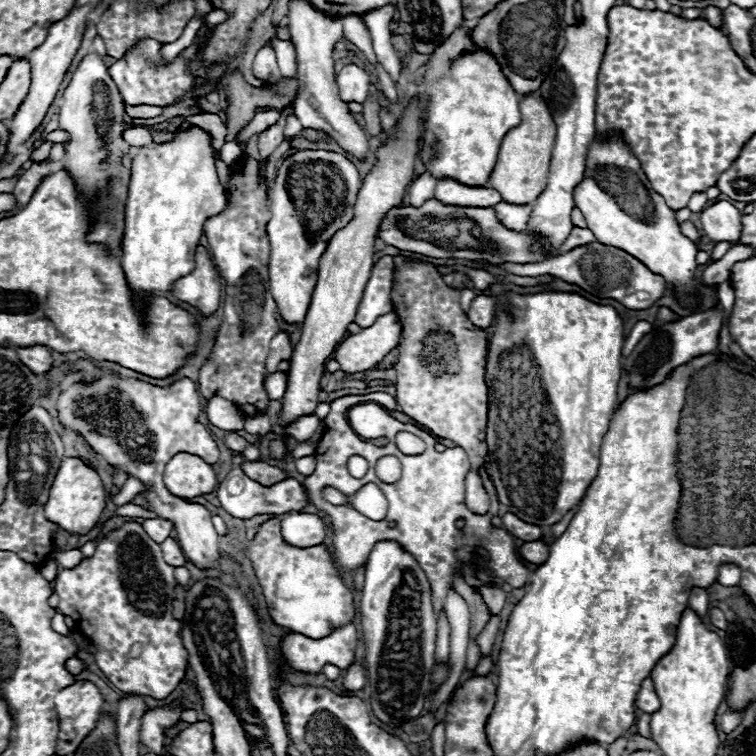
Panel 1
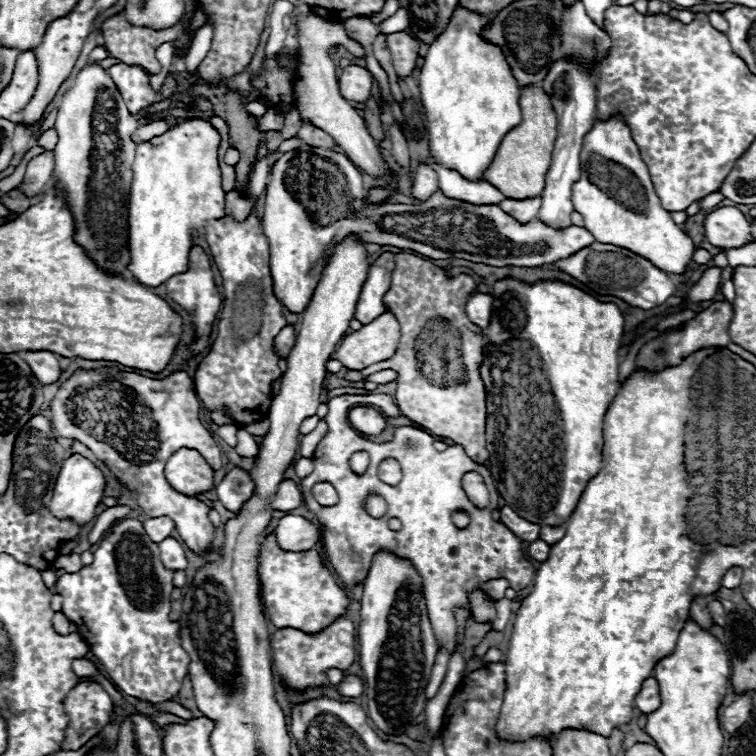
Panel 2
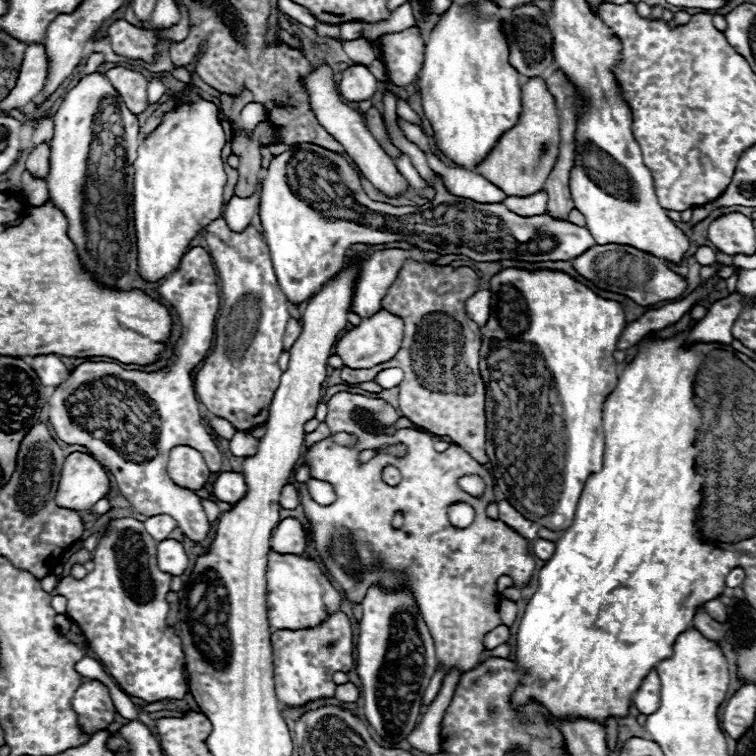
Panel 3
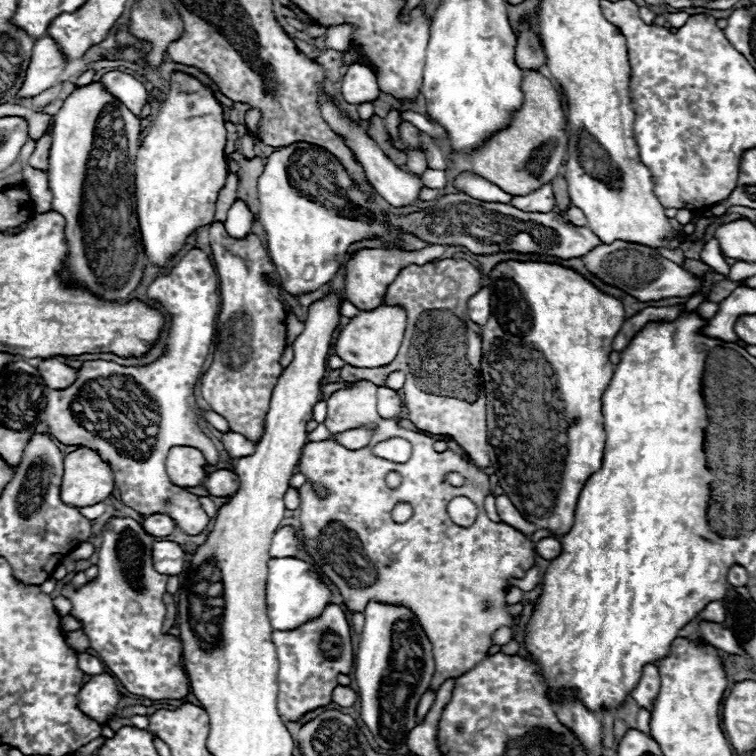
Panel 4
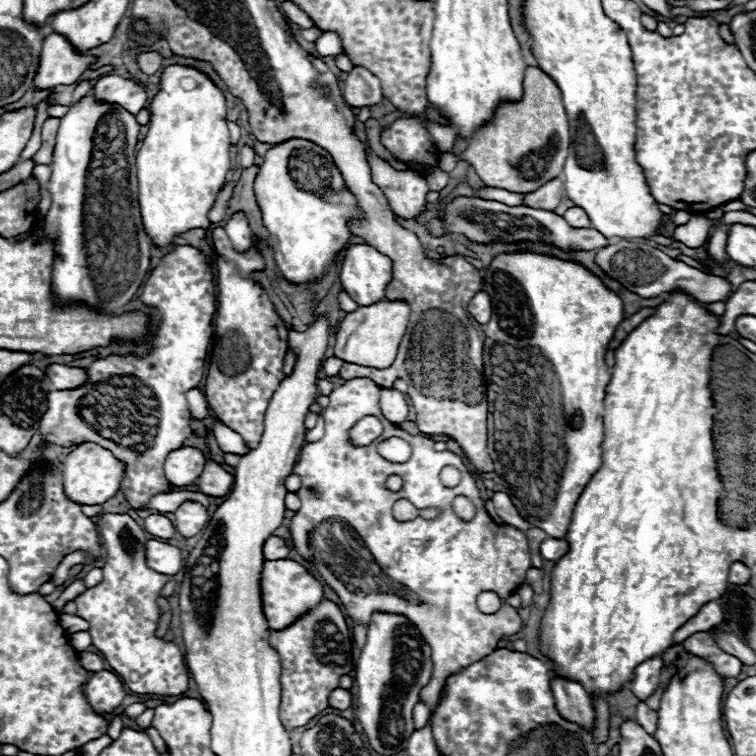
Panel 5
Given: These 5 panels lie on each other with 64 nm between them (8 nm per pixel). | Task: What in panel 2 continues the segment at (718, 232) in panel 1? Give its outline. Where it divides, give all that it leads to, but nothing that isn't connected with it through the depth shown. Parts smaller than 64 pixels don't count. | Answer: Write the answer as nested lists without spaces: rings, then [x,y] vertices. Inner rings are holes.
[[[720,206],[706,214],[704,230],[710,244],[718,248],[738,248],[750,242],[748,218],[738,208]]]

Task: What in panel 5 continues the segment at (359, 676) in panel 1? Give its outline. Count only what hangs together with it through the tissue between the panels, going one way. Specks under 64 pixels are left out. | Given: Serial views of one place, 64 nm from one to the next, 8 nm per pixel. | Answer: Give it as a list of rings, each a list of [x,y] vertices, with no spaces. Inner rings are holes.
[[[336,688],[336,690],[330,694],[330,706],[332,706],[332,708],[340,708],[340,710],[350,708],[350,706],[352,706],[352,694],[350,694],[350,690]]]

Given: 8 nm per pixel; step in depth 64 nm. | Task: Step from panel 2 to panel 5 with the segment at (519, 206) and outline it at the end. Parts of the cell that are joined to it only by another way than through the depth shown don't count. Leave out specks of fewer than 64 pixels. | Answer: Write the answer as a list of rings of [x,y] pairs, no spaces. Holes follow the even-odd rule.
[[[560,178],[550,180],[548,184],[544,184],[544,188],[538,188],[536,192],[530,192],[528,196],[524,196],[522,206],[538,208],[538,210],[556,210],[556,206],[562,200],[562,190],[564,190],[564,184]]]

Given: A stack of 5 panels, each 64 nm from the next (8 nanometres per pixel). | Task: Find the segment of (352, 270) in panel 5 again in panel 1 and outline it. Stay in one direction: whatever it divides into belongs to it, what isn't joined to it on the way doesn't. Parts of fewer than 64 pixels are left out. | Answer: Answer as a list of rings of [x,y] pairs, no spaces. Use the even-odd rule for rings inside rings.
[[[384,256],[374,264],[370,280],[368,280],[362,300],[360,300],[360,308],[354,318],[354,322],[360,328],[372,326],[380,316],[384,316],[392,310],[392,302],[390,302],[392,274],[394,274],[392,256]]]

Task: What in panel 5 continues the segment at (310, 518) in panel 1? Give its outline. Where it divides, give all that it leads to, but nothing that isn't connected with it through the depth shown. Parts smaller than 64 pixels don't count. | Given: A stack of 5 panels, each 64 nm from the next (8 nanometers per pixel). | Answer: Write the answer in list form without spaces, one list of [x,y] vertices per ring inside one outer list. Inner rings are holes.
[[[270,536],[268,542],[264,544],[264,558],[266,560],[280,560],[280,558],[288,558],[292,550],[292,542],[284,540],[280,536]]]

